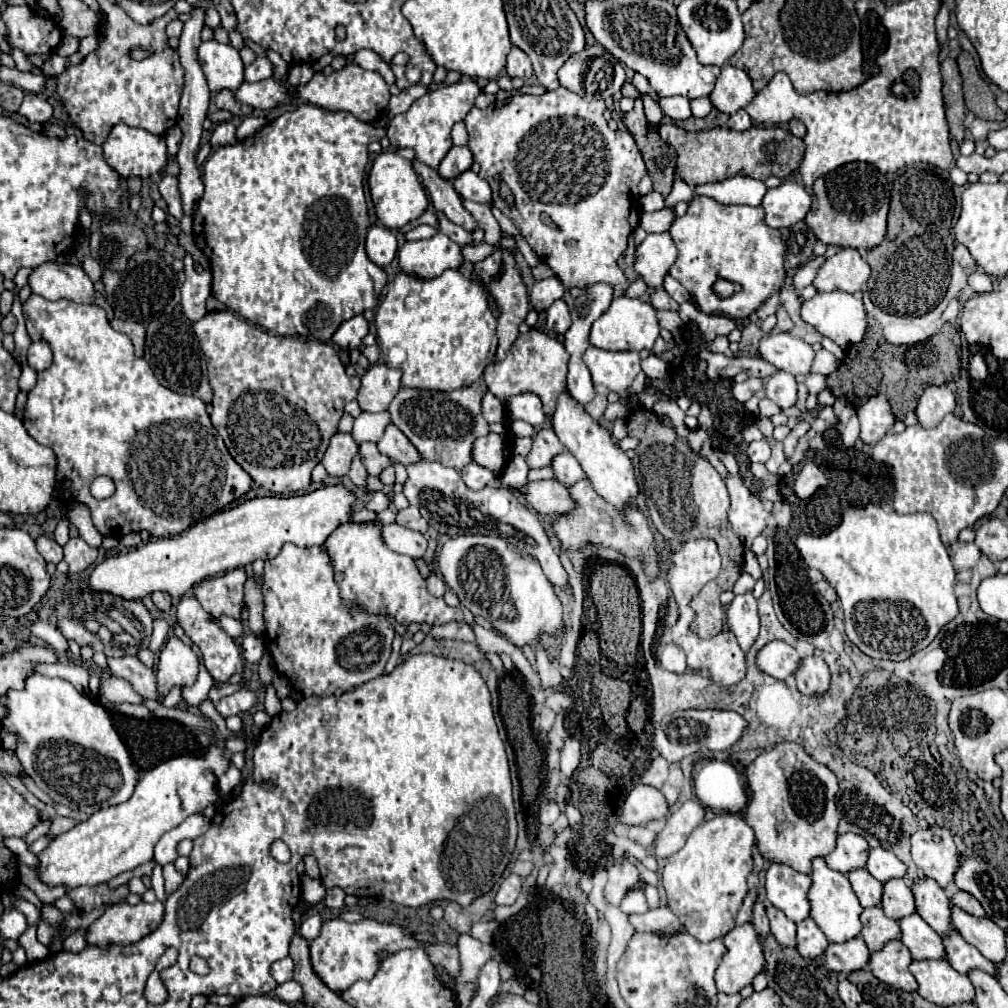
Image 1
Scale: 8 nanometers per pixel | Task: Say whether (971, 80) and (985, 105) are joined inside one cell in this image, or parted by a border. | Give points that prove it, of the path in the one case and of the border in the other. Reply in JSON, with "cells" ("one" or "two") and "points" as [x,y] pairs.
{"cells":"one","points":[[975,93]]}

